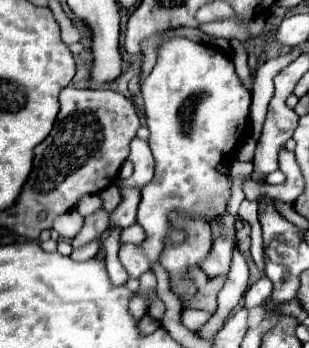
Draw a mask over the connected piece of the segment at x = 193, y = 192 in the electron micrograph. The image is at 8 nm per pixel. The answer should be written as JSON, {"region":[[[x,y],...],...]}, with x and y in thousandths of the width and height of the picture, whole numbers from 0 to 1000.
{"region":[[[557,109],[531,121],[511,144],[511,184],[485,207],[485,218],[460,236],[460,270],[472,299],[472,351],[485,368],[485,425],[505,460],[505,506],[485,529],[460,540],[460,575],[447,592],[447,644],[479,672],[479,690],[460,701],[408,701],[388,713],[388,747],[414,776],[421,799],[447,799],[485,776],[485,759],[524,736],[531,684],[544,678],[557,695],[583,695],[595,684],[589,661],[563,661],[544,638],[550,609],[608,609],[647,615],[667,632],[706,626],[731,609],[744,575],[744,529],[738,511],[718,506],[699,477],[731,448],[751,448],[764,425],[790,402],[796,351],[809,333],[809,264],[783,247],[777,224],[757,207],[757,184],[731,155],[699,132],[634,126],[602,109]]]}

